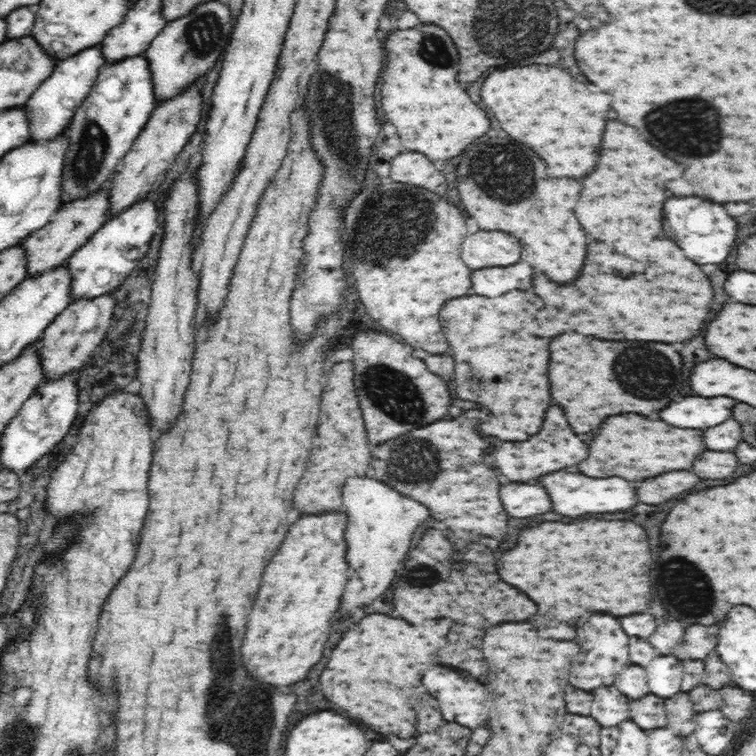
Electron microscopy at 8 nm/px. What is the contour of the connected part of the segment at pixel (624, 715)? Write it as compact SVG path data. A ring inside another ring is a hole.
M614 686L598 688L594 690L594 702L592 702L592 716L602 726L618 726L620 722L630 718L628 712L628 698L618 692Z

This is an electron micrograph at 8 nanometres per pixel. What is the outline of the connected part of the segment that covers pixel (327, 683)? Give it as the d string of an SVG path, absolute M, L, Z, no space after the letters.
M370 614L358 622L356 628L348 630L344 638L338 642L338 646L332 652L330 662L326 664L320 686L330 702L334 702L338 708L348 712L350 718L356 718L364 724L368 724L372 730L380 734L396 734L400 738L410 738L416 732L416 712L410 706L410 696L416 692L414 688L420 686L422 674L428 668L426 664L432 662L434 656L426 660L418 660L424 650L424 638L418 630L418 626L408 624L402 618L390 618L384 614Z

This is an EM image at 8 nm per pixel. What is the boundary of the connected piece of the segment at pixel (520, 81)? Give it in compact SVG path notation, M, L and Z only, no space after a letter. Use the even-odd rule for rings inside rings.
M534 64L488 74L480 94L504 132L544 158L550 176L578 178L590 174L598 164L598 146L606 124L604 114L610 108L606 92L590 88L590 84L578 82L566 70Z

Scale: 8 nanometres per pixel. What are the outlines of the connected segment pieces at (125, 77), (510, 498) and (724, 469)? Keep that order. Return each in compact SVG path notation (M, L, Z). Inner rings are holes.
M138 54L118 62L104 65L97 76L94 86L76 109L67 128L69 145L65 152L64 174L62 174L62 204L86 199L101 186L109 184L120 167L123 156L132 148L134 140L142 132L152 111L158 106L153 95L153 79L149 71L149 62L145 55Z
M506 484L500 490L504 510L512 518L530 518L552 510L550 498L540 486L532 484Z
M708 450L706 454L702 454L702 458L698 458L698 462L694 462L692 472L698 474L700 478L728 478L736 472L738 468L738 460L732 452L714 452Z

